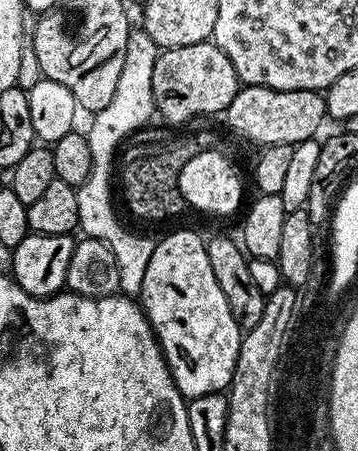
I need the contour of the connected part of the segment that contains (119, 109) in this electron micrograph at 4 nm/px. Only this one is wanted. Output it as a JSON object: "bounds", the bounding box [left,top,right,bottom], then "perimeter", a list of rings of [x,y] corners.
{"bounds":[76,27,159,298],"perimeter":[[[140,27],[133,28],[125,49],[124,64],[116,90],[108,105],[95,112],[86,136],[92,154],[92,170],[88,180],[76,189],[79,206],[79,230],[85,238],[104,241],[116,256],[119,268],[119,292],[126,298],[137,298],[142,294],[144,272],[155,248],[155,238],[134,233],[120,223],[112,201],[112,163],[116,161],[118,145],[122,139],[140,128],[155,114],[152,97],[152,72],[158,60],[159,48],[149,34]]]}

